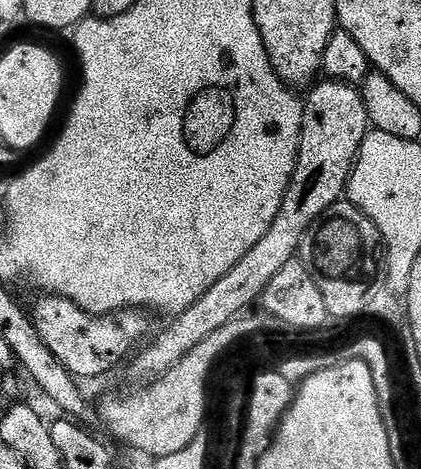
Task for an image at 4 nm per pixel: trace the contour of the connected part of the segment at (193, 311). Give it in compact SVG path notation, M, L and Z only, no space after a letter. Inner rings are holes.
M324 79L320 85L315 84L306 98L303 106L302 135L301 143L298 146L297 167L290 178L289 186L286 188L285 197L281 201L280 211L276 213L276 219L264 233L264 238L260 239L256 247L244 255L240 263L232 268L223 279L212 285L192 305L182 313L177 314L166 330L164 330L138 357L137 355L129 362L129 373L132 378L138 379L140 383L149 383L157 377L162 377L172 367L176 365L197 343L203 342L213 331L218 331L220 327L226 326L228 322L241 316L250 305L256 305L262 293L267 289L268 283L295 257L301 250L304 235L307 234L311 226L315 224L329 210L333 208L343 197L346 189L349 188L353 178L354 165L358 160L359 149L363 145L367 133L370 131L370 124L365 107L365 101L361 92L353 85L343 81Z

